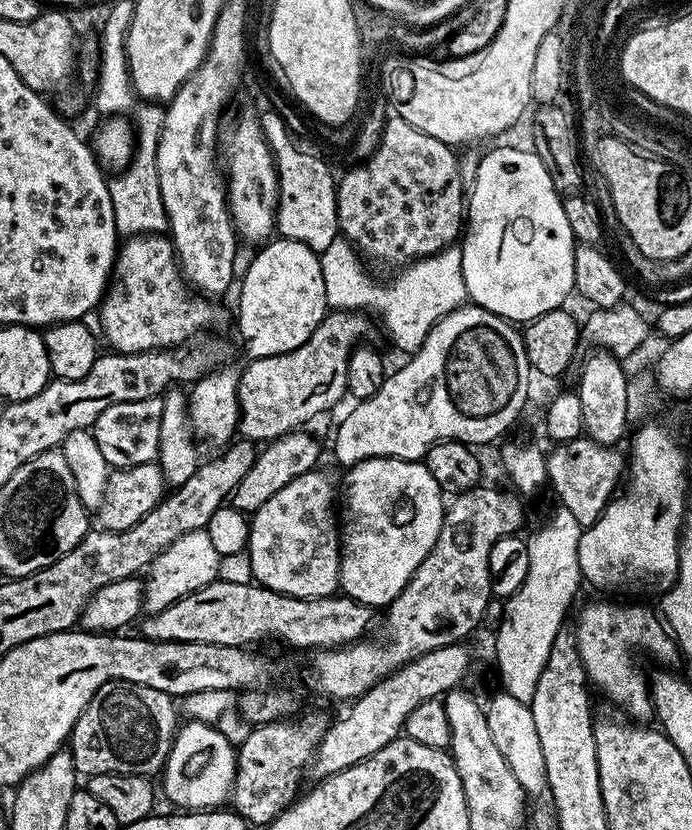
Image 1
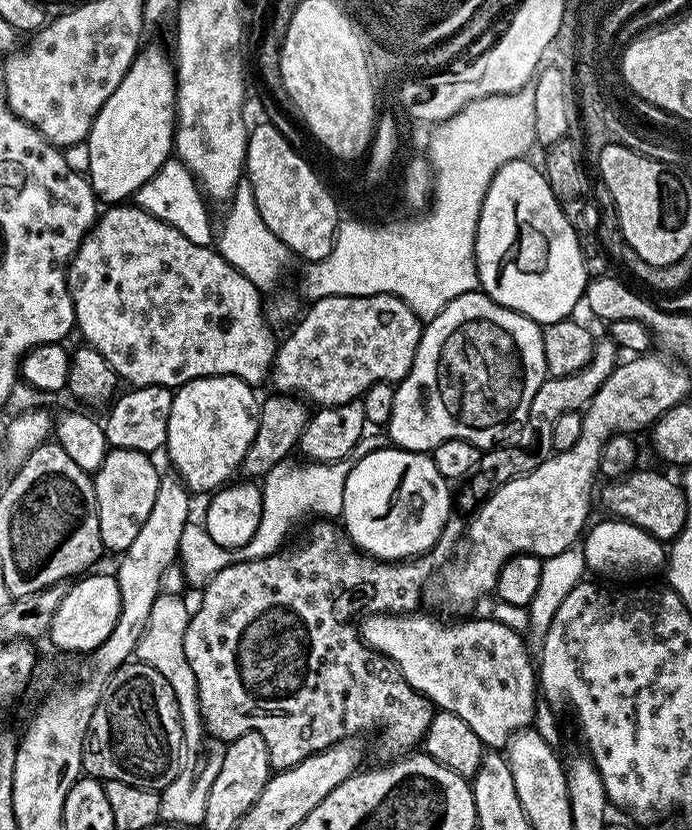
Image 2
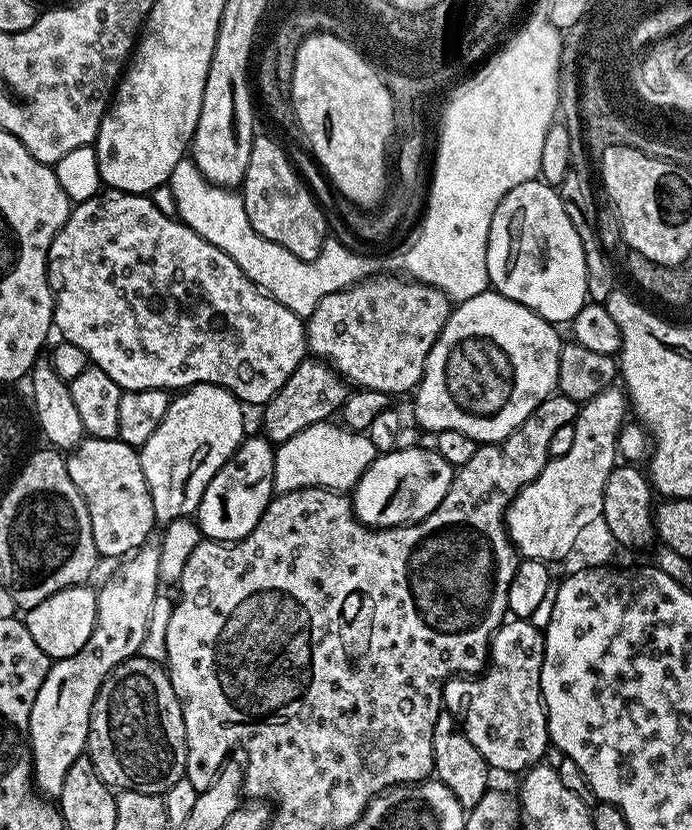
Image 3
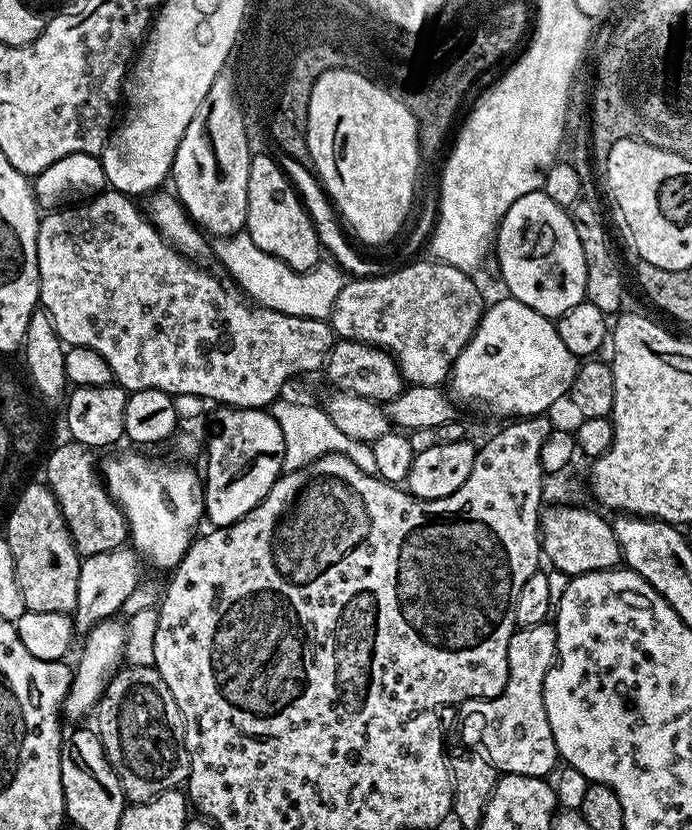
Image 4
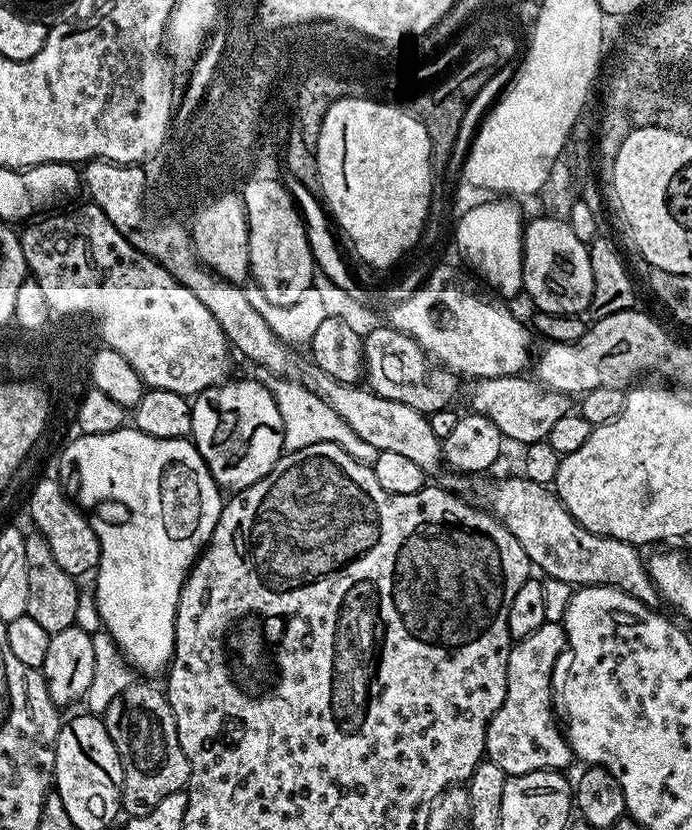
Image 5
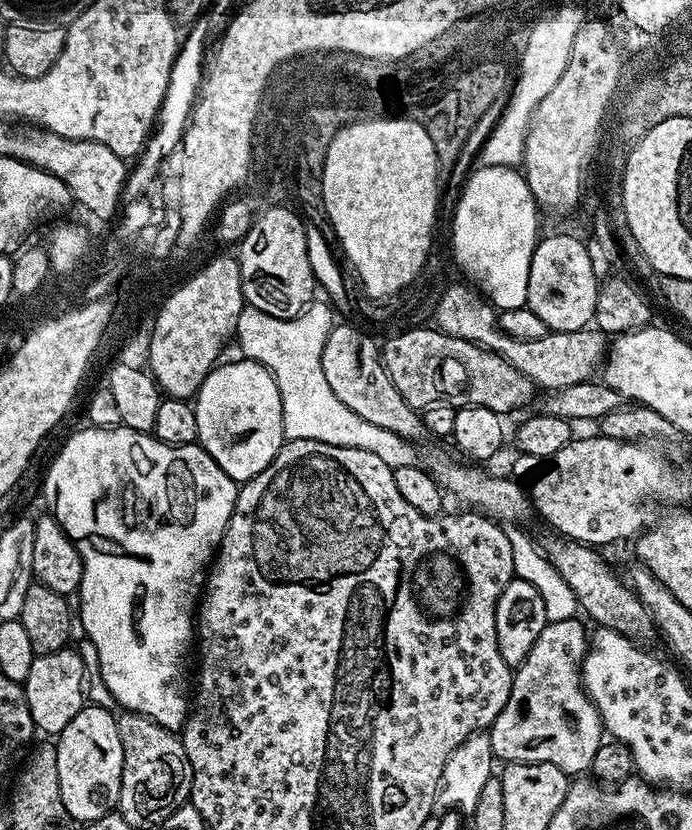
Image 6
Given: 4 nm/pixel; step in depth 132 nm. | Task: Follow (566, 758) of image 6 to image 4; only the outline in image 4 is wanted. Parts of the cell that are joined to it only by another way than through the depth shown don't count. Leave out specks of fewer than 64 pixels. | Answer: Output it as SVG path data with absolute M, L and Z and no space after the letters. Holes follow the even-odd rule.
M551 623L517 627L510 638L508 681L502 694L489 700L465 700L459 705L460 740L464 746L479 749L501 773L547 777L548 771L558 764L558 753L552 746L532 747L535 744L547 745L552 739L550 718L546 718L544 705L544 683L546 674L555 663L556 630ZM500 744L517 744L520 748L500 748Z

